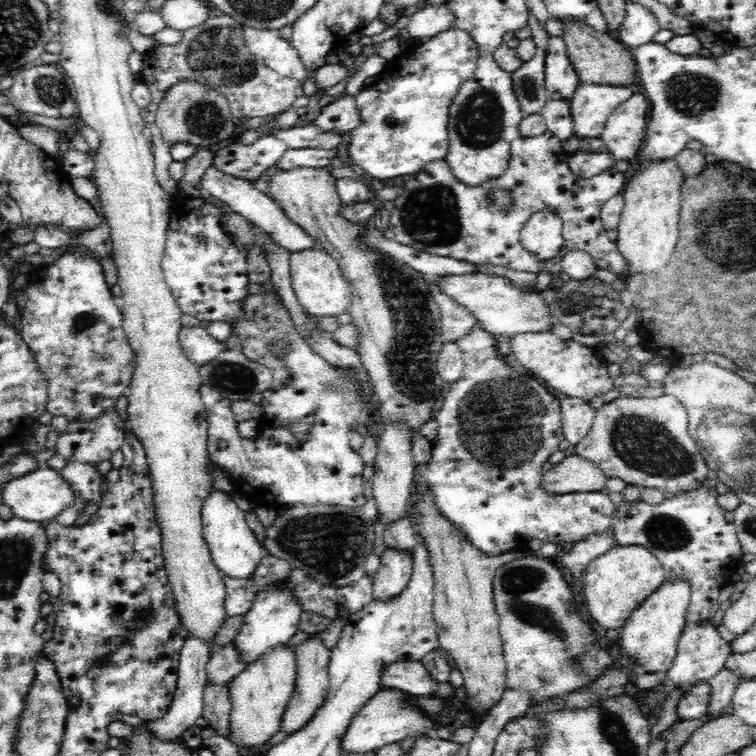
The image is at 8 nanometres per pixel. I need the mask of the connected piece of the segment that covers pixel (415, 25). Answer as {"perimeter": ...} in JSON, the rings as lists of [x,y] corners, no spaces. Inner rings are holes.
{"perimeter":[[[446,3],[437,6],[424,6],[411,15],[410,21],[398,37],[403,40],[428,39],[440,32],[451,29],[455,16]]]}

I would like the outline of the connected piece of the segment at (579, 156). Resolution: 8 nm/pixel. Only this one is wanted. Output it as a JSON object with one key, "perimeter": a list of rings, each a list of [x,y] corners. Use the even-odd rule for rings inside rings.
{"perimeter":[[[604,147],[601,151],[575,151],[569,155],[570,170],[580,178],[592,178],[616,163],[610,151]]]}

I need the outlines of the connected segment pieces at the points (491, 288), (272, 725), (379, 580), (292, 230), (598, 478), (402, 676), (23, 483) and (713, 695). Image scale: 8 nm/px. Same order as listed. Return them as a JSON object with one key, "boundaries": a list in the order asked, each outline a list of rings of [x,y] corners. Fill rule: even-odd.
{"boundaries":[[[[488,273],[426,277],[432,288],[438,285],[437,290],[442,289],[458,305],[466,307],[476,317],[476,323],[494,335],[510,337],[526,332],[546,332],[555,324],[550,307],[540,293],[520,292],[516,285],[505,278]]],[[[288,644],[250,661],[230,682],[230,738],[234,745],[257,749],[276,734],[296,684],[296,653]]],[[[385,548],[374,578],[373,600],[396,598],[409,586],[413,574],[413,555],[407,550]]],[[[209,166],[202,175],[201,185],[202,189],[206,190],[208,194],[226,202],[232,211],[248,219],[251,226],[258,226],[265,230],[266,234],[270,234],[278,246],[282,246],[282,248],[291,252],[315,248],[312,237],[306,235],[306,231],[299,227],[298,224],[294,224],[274,199],[270,198],[266,193],[258,191],[249,182],[224,174],[221,170],[214,168],[214,166]]],[[[572,455],[543,474],[542,488],[550,493],[569,495],[575,492],[596,492],[606,487],[607,477],[596,465],[582,456]]],[[[402,660],[388,664],[382,670],[381,686],[398,688],[409,694],[418,696],[437,696],[438,681],[436,681],[421,661]]],[[[40,467],[26,476],[20,476],[20,478],[8,482],[2,496],[3,505],[10,509],[15,518],[28,520],[32,523],[50,521],[63,510],[75,504],[74,492],[70,488],[70,484],[59,472],[50,467]]],[[[724,667],[716,676],[712,676],[708,683],[710,683],[710,704],[708,704],[708,713],[705,722],[710,721],[709,717],[714,716],[718,718],[722,708],[728,706],[732,702],[732,696],[734,696],[734,690],[736,690],[736,684],[740,680],[746,680],[746,676],[736,673],[736,671],[730,671]]]]}

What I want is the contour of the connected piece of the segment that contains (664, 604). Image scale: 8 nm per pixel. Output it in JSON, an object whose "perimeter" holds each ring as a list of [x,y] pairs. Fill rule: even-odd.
{"perimeter":[[[684,580],[666,582],[652,592],[646,600],[626,619],[622,631],[617,639],[621,646],[621,654],[629,661],[636,661],[645,672],[666,672],[678,652],[678,639],[684,628],[688,626],[686,614],[690,604],[691,585]]]}

